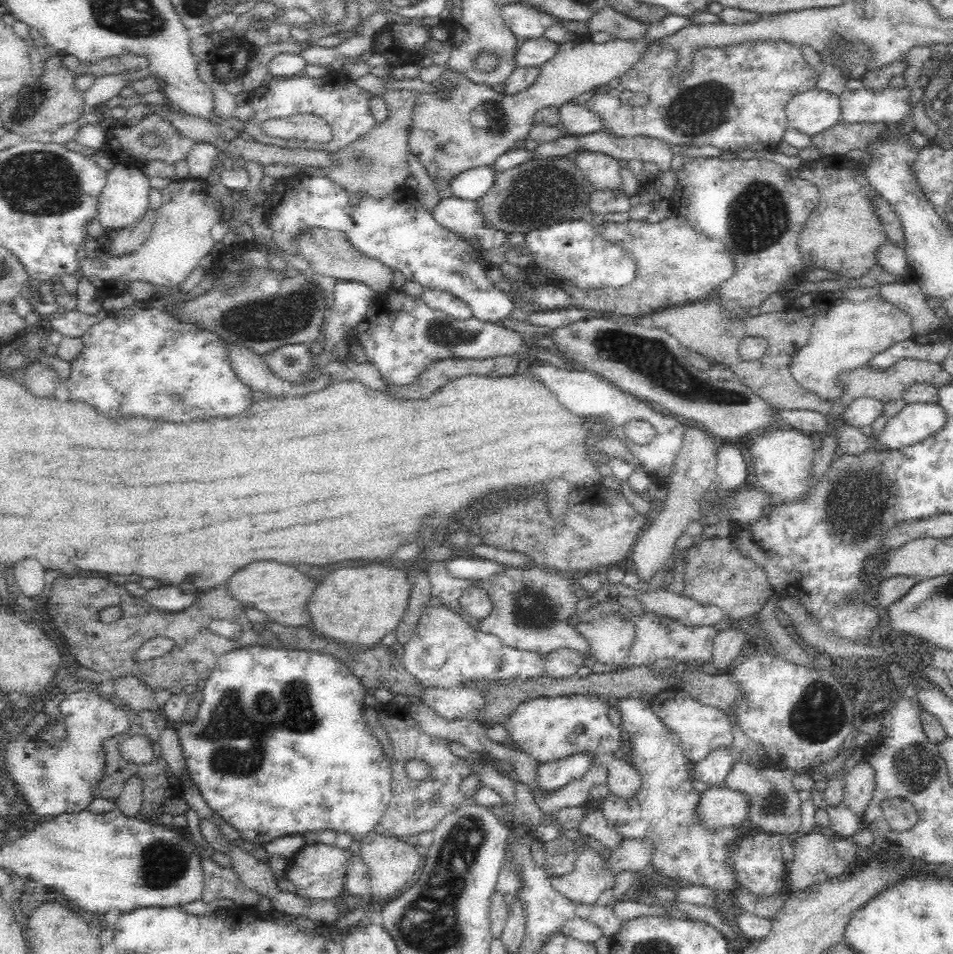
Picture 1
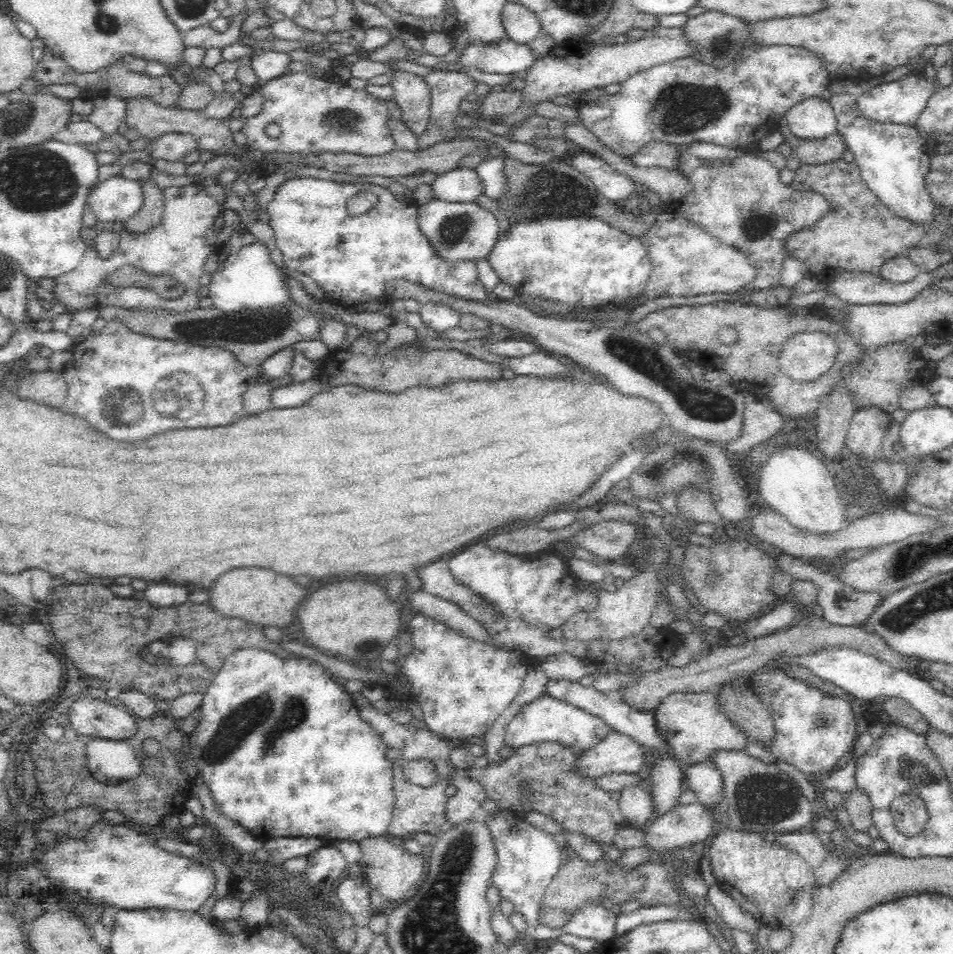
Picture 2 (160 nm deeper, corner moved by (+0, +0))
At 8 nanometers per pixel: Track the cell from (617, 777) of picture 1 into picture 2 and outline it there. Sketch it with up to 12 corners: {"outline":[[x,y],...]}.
{"outline":[[645,784],[624,786],[617,804],[624,825],[647,826],[652,802]]}

